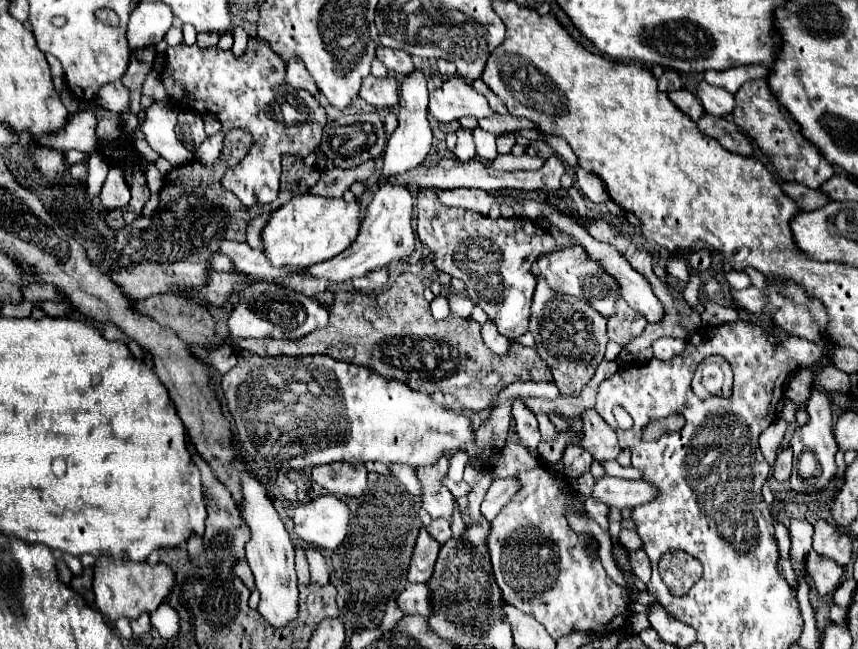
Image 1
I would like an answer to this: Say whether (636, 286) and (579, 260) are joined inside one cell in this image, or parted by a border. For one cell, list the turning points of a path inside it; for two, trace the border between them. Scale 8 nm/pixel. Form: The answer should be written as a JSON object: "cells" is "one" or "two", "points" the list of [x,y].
{"cells":"two","points":[[574,242],[581,244],[592,257],[592,260],[599,262],[604,267],[604,270],[607,270],[608,274],[611,274],[620,283],[622,299]]}

